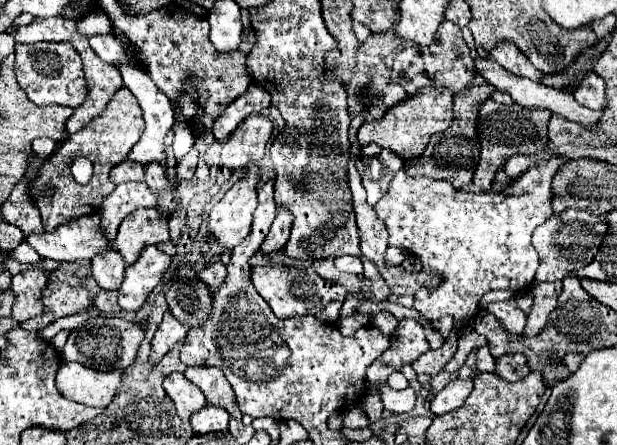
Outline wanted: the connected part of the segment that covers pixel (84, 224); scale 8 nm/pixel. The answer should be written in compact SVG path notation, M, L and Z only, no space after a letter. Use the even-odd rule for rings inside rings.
M97 213L61 225L61 229L55 229L51 233L29 233L25 241L41 257L59 263L91 259L95 253L101 253L107 245L107 239L103 239L99 233Z

